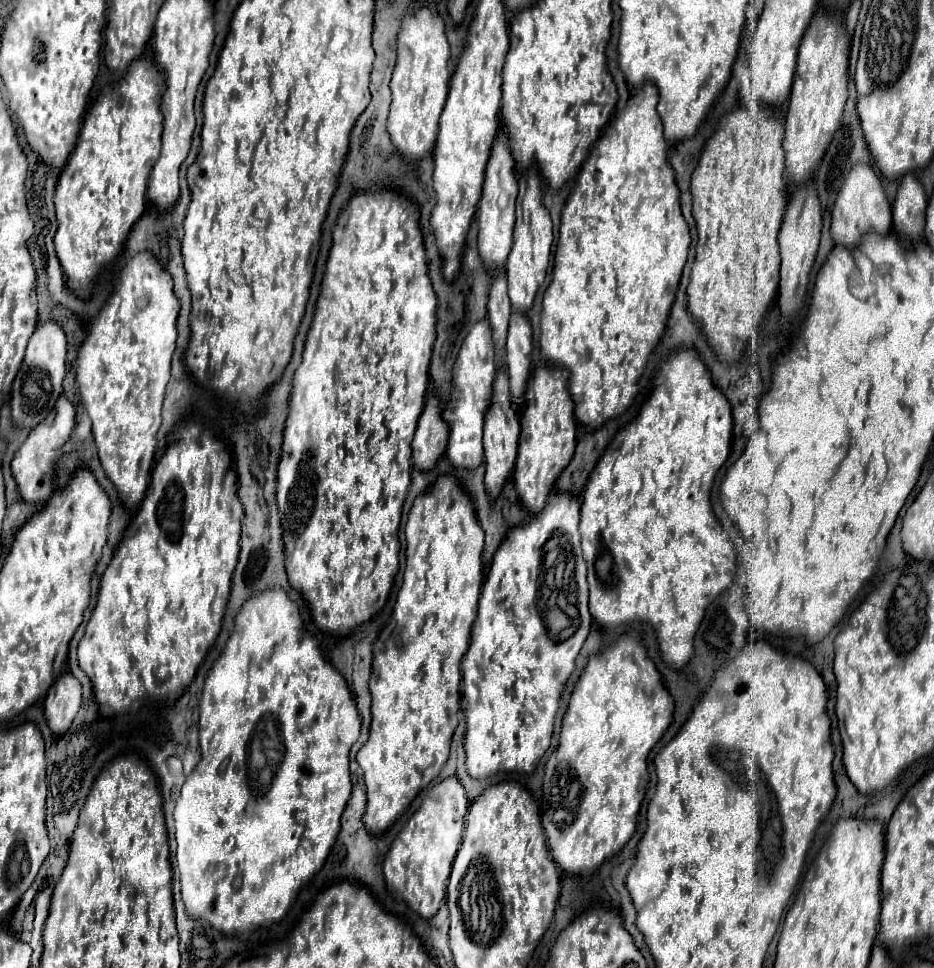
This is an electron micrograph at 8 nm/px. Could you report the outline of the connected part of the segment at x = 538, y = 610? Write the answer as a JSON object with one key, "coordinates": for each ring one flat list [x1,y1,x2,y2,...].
{"coordinates":[[553,491,547,497,547,503,543,507,541,513,533,515,525,525,521,527,513,527,507,531,503,543,499,545,499,549,493,555,485,585,481,589,481,599,479,599,479,611,477,611,477,619,473,623,471,629,471,645,467,649,467,653,461,659,461,691,463,691,463,705,465,705,465,715,467,715,467,729,465,729,465,753,467,753,467,773,475,779,485,779,489,775,495,775,499,771,521,771,521,773,531,773,539,759,543,757,543,753,549,749,549,739,553,733,553,723,555,723,555,715,559,709,559,697,561,691,575,667,575,657,581,649,581,645,585,643,589,629,591,629,591,613,587,609,587,567,585,567,585,559,581,555,581,541,579,541,579,509,581,503,571,495,571,493,561,493,561,491]]}

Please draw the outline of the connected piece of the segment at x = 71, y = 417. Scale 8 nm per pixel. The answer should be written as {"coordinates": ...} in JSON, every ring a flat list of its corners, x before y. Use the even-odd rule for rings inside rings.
{"coordinates":[[61,395,57,399,53,413,49,413,49,417,45,417,45,421,41,421,41,425,37,425,29,433,27,441,15,453,15,457,11,461,11,471,13,471,13,477,19,485,19,491,25,501,45,503,49,499,49,495,55,491,53,467,55,467,55,461,61,457,61,447,71,437,73,427,75,427,75,407,71,405,71,401,65,395]]}

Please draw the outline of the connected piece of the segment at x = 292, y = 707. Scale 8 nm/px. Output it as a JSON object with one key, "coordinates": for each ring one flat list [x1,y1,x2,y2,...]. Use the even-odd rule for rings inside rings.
{"coordinates":[[265,589,265,593,257,593,257,597,249,597,245,605,241,607,241,613,237,613,235,627,227,639,227,645,219,659,213,663,213,667,207,671,201,701,199,701,199,751,201,751,201,763,193,771,189,779,185,779,185,785,181,789,181,795,175,805,175,837,177,837,177,863,181,871,181,895,185,909,191,917,209,921,215,929,223,933,249,933,257,927,271,925,279,921,291,907,299,887,309,881,325,863,331,845,339,833,339,817,345,809,345,803,351,797,351,775,349,775,349,749,359,739,361,731,361,715,355,707,355,699,343,679,343,675,331,665,329,659,325,659,323,651,319,649,319,643,305,631,301,615,297,605,285,595,283,589],[273,715,277,717,277,725,281,729,283,741,285,741,285,753,277,759,277,769,273,769,273,775,249,775,247,771,247,743,251,735,255,733,257,723,265,717],[241,877,241,887,235,889,233,881]]}

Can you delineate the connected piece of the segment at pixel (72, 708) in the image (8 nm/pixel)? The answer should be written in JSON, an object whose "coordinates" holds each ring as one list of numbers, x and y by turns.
{"coordinates":[[61,673,45,697,45,717,55,735,69,729,81,707,81,683,69,673]]}

